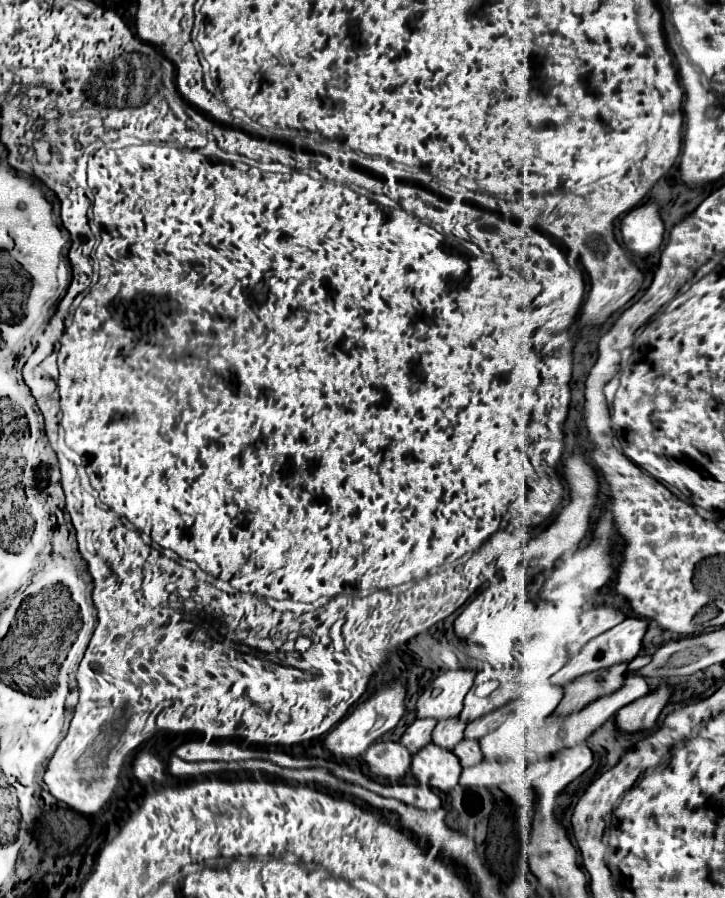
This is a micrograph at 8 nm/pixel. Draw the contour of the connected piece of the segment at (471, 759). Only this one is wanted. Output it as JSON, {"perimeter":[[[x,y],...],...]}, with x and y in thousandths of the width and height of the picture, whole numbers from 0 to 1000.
{"perimeter":[[[639,824],[639,826],[633,826],[628,831],[625,840],[633,844],[636,853],[641,853],[641,855],[644,853],[655,853],[655,851],[661,851],[666,846],[663,833],[661,833],[661,829],[655,824]]]}

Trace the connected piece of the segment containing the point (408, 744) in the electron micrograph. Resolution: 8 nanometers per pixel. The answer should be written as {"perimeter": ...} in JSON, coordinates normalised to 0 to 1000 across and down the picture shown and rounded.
{"perimeter":[[[572,802],[553,820],[553,826],[559,826],[559,833],[567,840],[578,837],[578,833],[586,833],[594,826],[594,815],[600,806],[603,806],[600,802]]]}

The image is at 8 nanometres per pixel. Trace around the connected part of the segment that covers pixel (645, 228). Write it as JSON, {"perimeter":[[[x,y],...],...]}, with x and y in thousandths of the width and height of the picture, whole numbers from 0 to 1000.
{"perimeter":[[[890,225],[862,238],[857,245],[857,261],[865,278],[892,285],[912,274],[917,254],[909,234],[912,229],[906,225]]]}

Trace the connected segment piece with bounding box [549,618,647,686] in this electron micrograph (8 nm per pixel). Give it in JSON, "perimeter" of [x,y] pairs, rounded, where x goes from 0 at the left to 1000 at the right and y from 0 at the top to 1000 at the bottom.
{"perimeter":[[[862,688],[857,695],[851,695],[848,699],[826,706],[823,710],[812,713],[801,726],[796,731],[790,731],[771,748],[766,748],[757,759],[766,762],[766,764],[779,764],[785,762],[788,757],[804,753],[804,751],[812,751],[812,748],[821,748],[821,746],[829,746],[829,744],[843,744],[848,739],[859,739],[859,737],[870,737],[881,722],[884,722],[884,713],[887,713],[887,706],[892,702],[892,690],[881,690],[881,688]]]}

